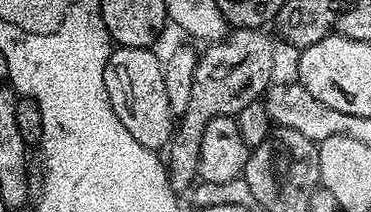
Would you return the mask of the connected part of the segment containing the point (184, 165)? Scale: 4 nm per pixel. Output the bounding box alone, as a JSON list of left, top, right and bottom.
[167,27,278,193]

